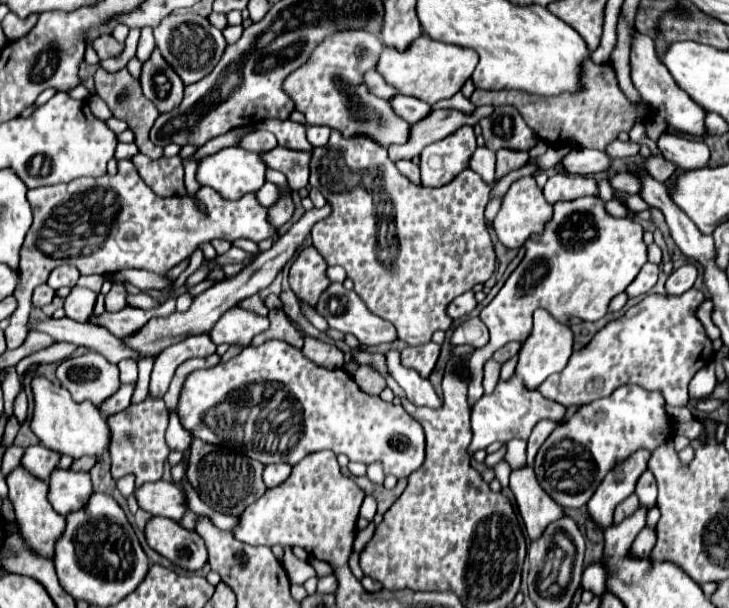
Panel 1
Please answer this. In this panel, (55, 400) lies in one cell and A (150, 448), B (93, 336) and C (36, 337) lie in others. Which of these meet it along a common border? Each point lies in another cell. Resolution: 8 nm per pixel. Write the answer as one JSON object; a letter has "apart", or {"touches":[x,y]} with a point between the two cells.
{"A":{"touches":[110,436]},"B":"apart","C":"apart"}

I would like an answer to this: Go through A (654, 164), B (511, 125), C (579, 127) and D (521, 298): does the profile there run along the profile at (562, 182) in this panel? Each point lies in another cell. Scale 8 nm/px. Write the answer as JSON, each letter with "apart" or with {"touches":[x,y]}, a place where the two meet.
{"A":"apart","B":"apart","C":"apart","D":{"touches":[574,198]}}

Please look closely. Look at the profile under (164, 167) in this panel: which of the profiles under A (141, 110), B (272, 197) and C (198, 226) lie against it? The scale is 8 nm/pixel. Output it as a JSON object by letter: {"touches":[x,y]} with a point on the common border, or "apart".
{"A":{"touches":[149,157]},"B":"apart","C":{"touches":[150,186]}}

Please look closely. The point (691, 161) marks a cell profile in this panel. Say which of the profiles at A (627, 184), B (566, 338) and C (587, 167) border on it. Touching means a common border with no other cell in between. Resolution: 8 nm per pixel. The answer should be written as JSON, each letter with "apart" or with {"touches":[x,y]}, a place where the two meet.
{"A":"apart","B":"apart","C":"apart"}

